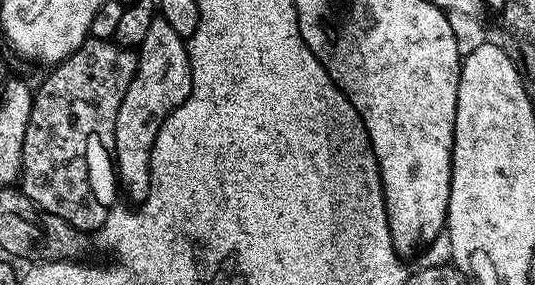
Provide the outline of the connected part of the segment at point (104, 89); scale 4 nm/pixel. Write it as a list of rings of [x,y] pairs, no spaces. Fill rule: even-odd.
[[[87,38],[68,58],[61,61],[52,69],[53,72],[33,92],[33,109],[27,122],[27,134],[23,138],[23,158],[21,159],[21,179],[19,181],[20,191],[25,193],[31,202],[35,202],[43,210],[51,214],[59,214],[63,222],[75,226],[80,232],[92,234],[93,231],[104,229],[105,219],[109,211],[118,203],[117,192],[119,193],[119,181],[115,167],[113,147],[115,146],[115,118],[119,114],[119,106],[123,102],[123,94],[127,94],[127,86],[131,86],[133,75],[137,73],[137,56],[130,49],[121,47],[112,39],[93,40]]]

